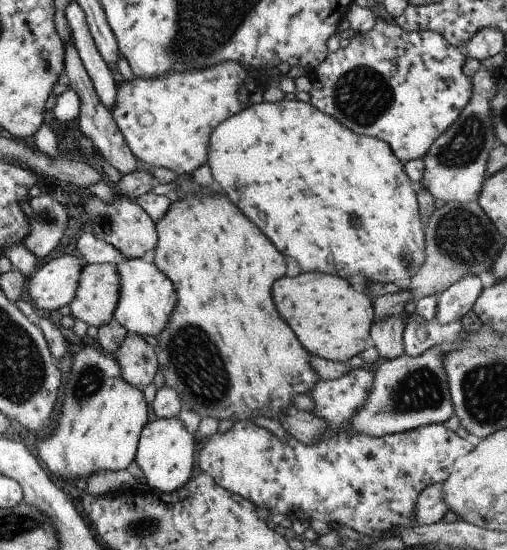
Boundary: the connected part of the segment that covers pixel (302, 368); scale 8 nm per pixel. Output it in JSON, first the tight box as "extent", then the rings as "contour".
{"extent":[152,187,319,422],"contour":[[[216,187],[216,191],[203,195],[203,197],[187,197],[187,199],[177,199],[172,202],[169,211],[163,215],[163,219],[156,222],[158,233],[158,242],[155,247],[154,262],[159,271],[162,271],[175,285],[177,289],[177,305],[169,317],[167,327],[161,331],[161,335],[152,340],[157,353],[158,367],[163,369],[163,377],[165,377],[164,385],[171,387],[177,391],[179,399],[182,401],[182,407],[195,411],[202,419],[231,419],[237,422],[241,420],[253,420],[259,415],[264,415],[273,419],[273,421],[281,422],[281,413],[287,407],[293,406],[297,395],[300,393],[308,393],[315,387],[315,383],[319,381],[319,375],[311,369],[309,361],[309,353],[303,349],[303,345],[297,341],[297,337],[293,335],[293,331],[287,327],[287,323],[283,323],[283,319],[279,319],[273,299],[271,299],[271,285],[273,281],[277,281],[279,277],[285,275],[285,259],[279,251],[275,251],[273,243],[231,203],[227,195]]]}

